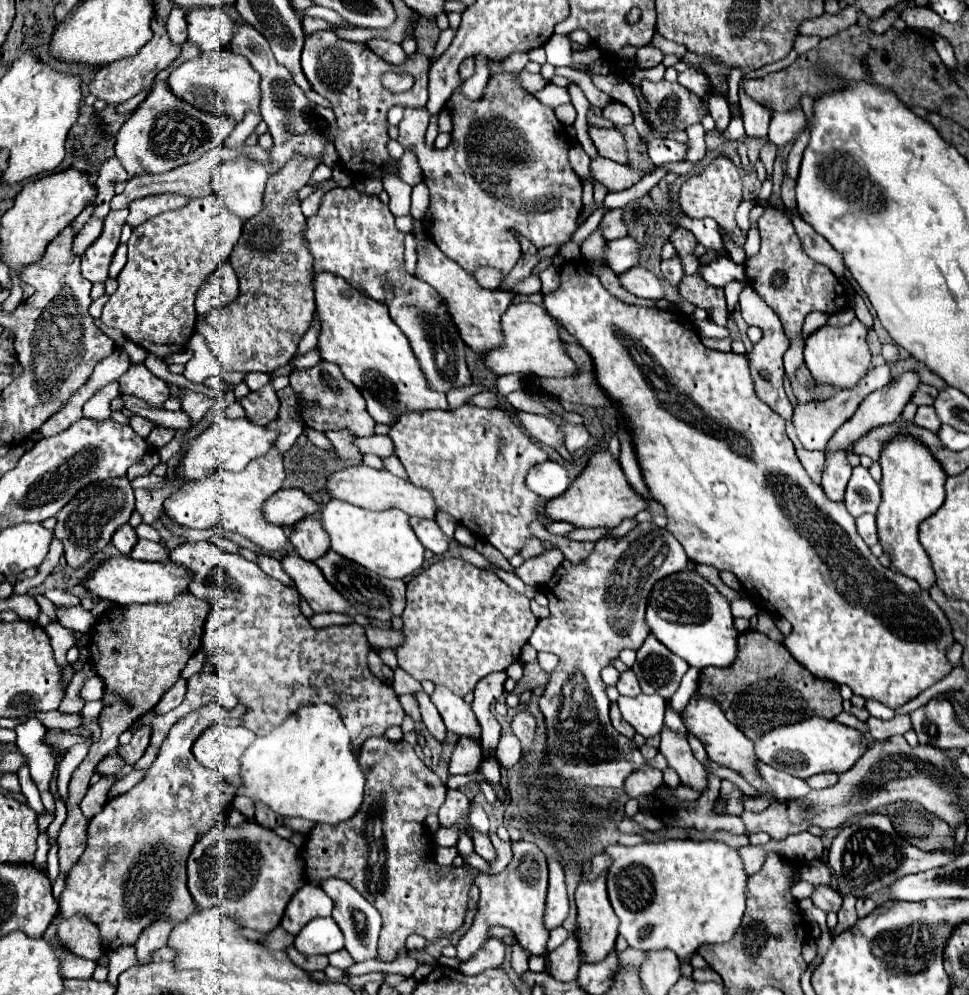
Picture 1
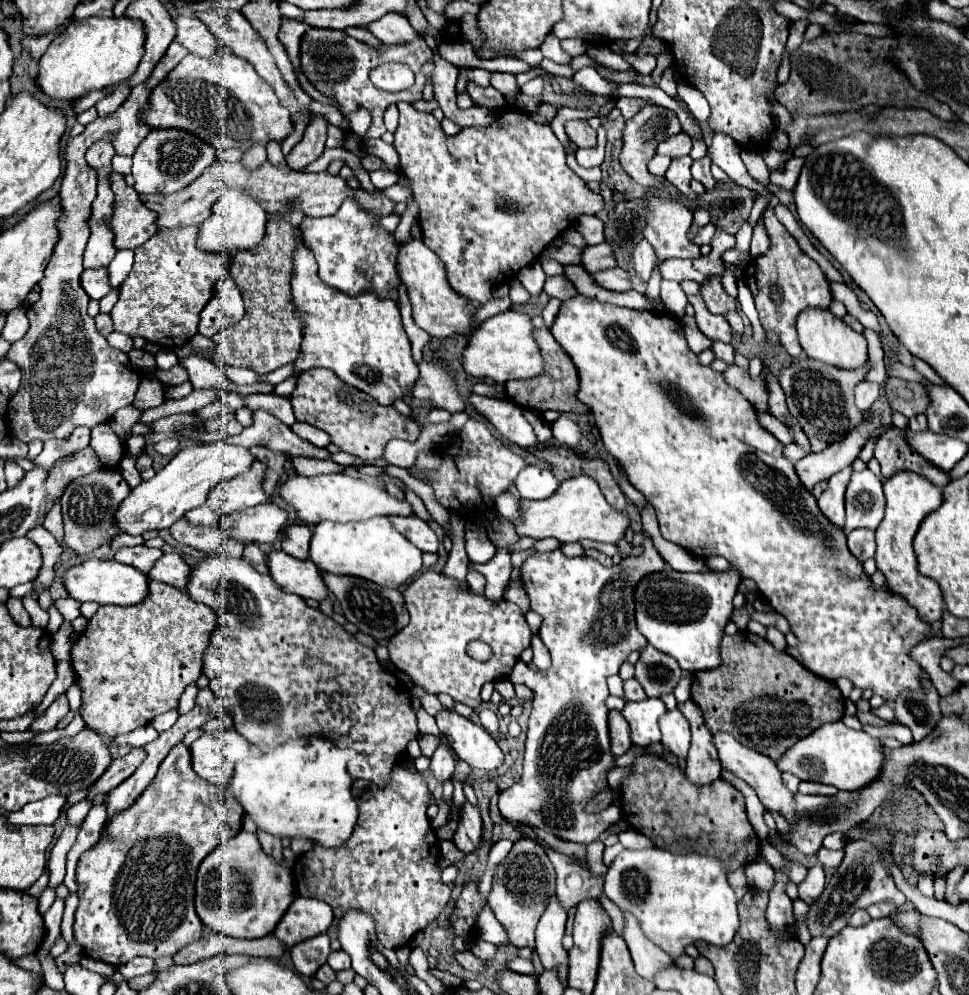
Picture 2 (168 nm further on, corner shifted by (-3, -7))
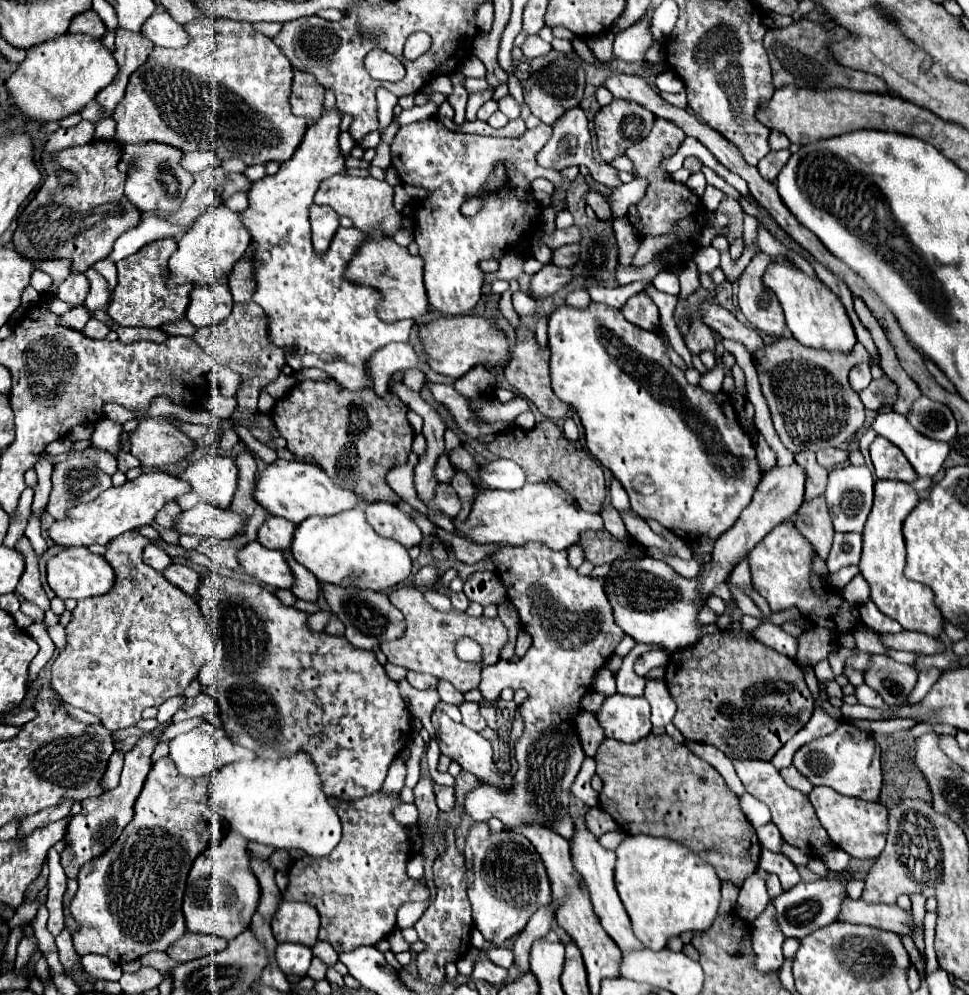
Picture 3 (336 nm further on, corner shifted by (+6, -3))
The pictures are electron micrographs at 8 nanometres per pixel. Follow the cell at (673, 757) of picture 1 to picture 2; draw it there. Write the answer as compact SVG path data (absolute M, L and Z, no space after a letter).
M678 709L668 711L660 719L660 731L662 731L662 745L674 757L686 759L688 749L690 749L690 725L688 725L686 717Z

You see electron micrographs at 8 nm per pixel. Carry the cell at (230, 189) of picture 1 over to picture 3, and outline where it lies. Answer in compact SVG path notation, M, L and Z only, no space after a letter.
M225 207L207 209L193 227L179 239L177 251L169 259L169 287L179 285L209 285L209 283L225 283L233 265L247 253L251 245L251 235L241 223L241 213L229 211Z

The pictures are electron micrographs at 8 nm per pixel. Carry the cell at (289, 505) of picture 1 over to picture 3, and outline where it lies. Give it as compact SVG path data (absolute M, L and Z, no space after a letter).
M199 503L193 509L179 513L179 519L175 519L173 529L179 535L231 539L243 527L245 527L245 519L239 513L233 513L229 509L217 509L207 503Z

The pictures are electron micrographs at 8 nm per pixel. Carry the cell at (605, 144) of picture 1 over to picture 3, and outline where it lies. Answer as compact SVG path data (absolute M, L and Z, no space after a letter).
M551 49L545 57L531 59L531 75L521 81L523 87L523 97L525 103L529 105L531 113L541 119L543 123L551 125L555 123L567 109L579 105L583 97L583 87L585 87L585 71L583 71L583 61L579 55L573 53L561 53Z

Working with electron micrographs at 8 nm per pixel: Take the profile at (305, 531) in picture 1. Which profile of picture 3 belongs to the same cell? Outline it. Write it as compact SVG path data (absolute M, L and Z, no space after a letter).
M269 515L269 519L265 519L265 523L259 527L257 541L263 547L283 551L283 549L289 549L291 547L293 531L295 531L295 525L291 521L283 519L283 517Z

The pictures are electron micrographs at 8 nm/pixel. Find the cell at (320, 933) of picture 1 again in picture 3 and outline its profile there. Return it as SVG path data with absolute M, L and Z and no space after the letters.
M279 943L275 949L275 959L277 959L279 969L285 975L305 977L311 965L313 953L309 947L303 947L299 943Z

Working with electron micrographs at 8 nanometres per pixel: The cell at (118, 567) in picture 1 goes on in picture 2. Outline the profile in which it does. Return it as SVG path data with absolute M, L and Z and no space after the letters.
M88 559L72 569L68 569L64 577L64 587L72 599L86 603L96 601L100 605L136 605L148 599L148 575L132 565L124 565L118 561L102 561L102 559Z

